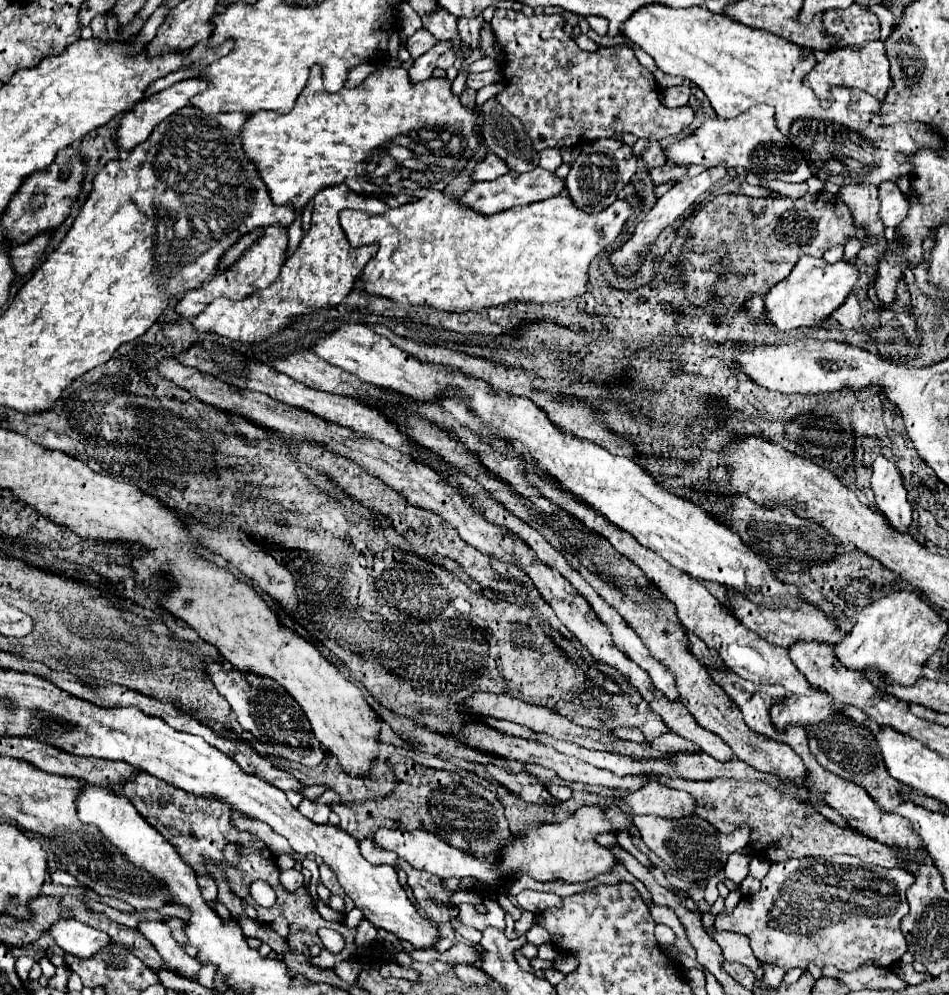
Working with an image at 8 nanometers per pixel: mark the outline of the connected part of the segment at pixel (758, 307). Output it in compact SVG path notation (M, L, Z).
M754 295L751 299L749 310L754 322L762 319L764 312L764 300L760 295Z

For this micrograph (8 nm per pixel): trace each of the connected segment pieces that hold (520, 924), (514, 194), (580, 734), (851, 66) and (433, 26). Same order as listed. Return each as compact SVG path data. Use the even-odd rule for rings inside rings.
M528 911L522 913L520 919L515 923L515 931L518 937L524 935L532 927L534 916Z
M538 167L538 169L532 169L530 173L506 173L494 181L482 181L482 183L472 183L464 195L458 199L458 203L466 209L472 209L480 215L494 215L494 213L500 213L500 211L506 211L506 209L512 209L516 205L530 205L530 203L536 203L536 201L544 201L544 199L550 199L550 197L556 197L558 193L564 191L564 181L554 177L554 173Z
M476 693L468 705L472 707L474 713L482 715L482 717L496 717L496 719L506 719L506 721L512 721L512 723L518 723L518 725L524 725L536 733L546 733L554 739L562 739L562 741L568 741L568 743L576 743L580 747L586 747L586 749L596 749L596 751L612 751L612 753L618 753L618 755L628 755L636 761L644 761L644 759L666 759L668 753L660 753L656 749L652 749L650 745L642 743L632 743L632 741L622 741L618 737L612 737L612 735L604 735L596 729L586 729L586 727L580 727L580 725L574 725L572 721L566 721L566 717L558 717L558 713L546 709L546 707L538 707L538 705L530 705L530 703L524 703L520 699L514 699L510 695L492 695L492 693Z
M872 41L870 45L866 45L862 49L840 49L838 53L830 51L822 61L818 61L812 67L810 73L806 73L804 83L812 87L812 91L818 95L824 109L829 108L833 103L830 95L832 87L856 87L856 89L870 93L878 101L882 101L886 97L888 87L892 87L890 63L888 63L888 57L886 57L886 51L884 51L884 43Z
M434 13L434 17L422 17L424 29L430 31L438 41L450 41L452 43L452 53L456 57L462 57L462 39L458 35L458 27L454 17L448 13Z

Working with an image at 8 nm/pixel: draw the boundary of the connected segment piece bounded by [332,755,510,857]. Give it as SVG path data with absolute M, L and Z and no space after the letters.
M392 757L388 767L394 769L396 789L390 797L382 801L366 801L366 805L332 805L332 811L340 817L340 829L350 833L354 839L372 837L380 827L390 829L426 829L438 833L450 845L470 849L478 857L486 857L510 837L508 821L504 817L504 807L500 805L496 793L474 783L468 777L460 777L448 771L436 771L414 763L408 757Z

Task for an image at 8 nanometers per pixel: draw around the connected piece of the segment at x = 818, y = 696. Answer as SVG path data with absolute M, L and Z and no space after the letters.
M812 687L812 693L806 697L792 697L782 705L774 705L772 721L778 729L784 729L788 723L796 725L814 725L834 715L836 709L830 703L830 695Z

